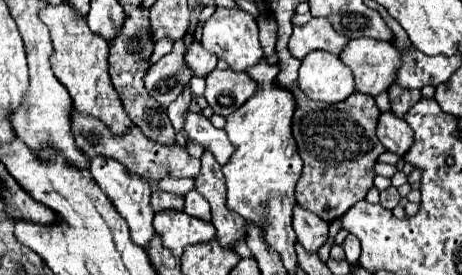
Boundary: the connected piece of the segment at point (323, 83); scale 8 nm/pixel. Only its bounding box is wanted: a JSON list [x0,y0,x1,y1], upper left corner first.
[298,49,354,103]

